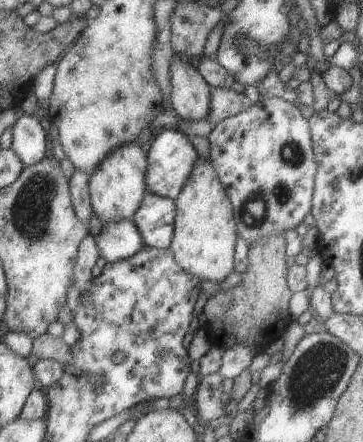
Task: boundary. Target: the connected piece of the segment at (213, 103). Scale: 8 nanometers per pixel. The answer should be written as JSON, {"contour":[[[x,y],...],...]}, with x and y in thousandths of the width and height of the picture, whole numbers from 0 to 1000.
{"contour":[[[579,199],[570,271],[595,283],[609,269],[661,256],[689,235],[669,210],[650,210],[636,199]]]}

